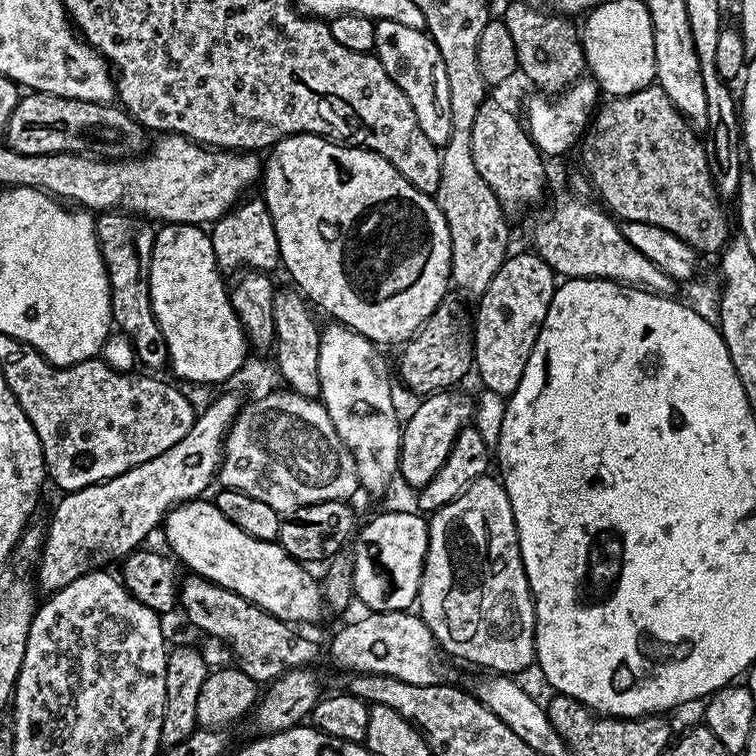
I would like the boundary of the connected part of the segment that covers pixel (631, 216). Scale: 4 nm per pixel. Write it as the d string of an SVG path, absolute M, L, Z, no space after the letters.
M651 83L644 87L640 91L635 91L634 94L611 97L596 110L593 115L593 119L590 124L590 129L585 133L583 140L580 144L580 151L582 150L582 166L583 173L589 180L590 184L593 184L597 194L600 196L600 201L617 219L621 221L636 221L636 222L648 222L650 225L656 225L662 227L664 230L670 231L675 237L682 239L691 248L695 249L697 253L704 254L704 252L710 254L719 253L723 251L723 248L731 239L732 230L728 226L728 220L726 214L721 206L721 197L716 191L716 185L713 182L712 175L709 170L709 153L703 144L703 141L699 140L697 131L691 124L685 119L683 115L677 110L674 104L671 102L669 96L660 85Z

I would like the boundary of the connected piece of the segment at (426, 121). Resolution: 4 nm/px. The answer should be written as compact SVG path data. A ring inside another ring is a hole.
M393 20L376 21L374 42L374 55L382 62L386 74L390 74L404 91L406 98L410 98L422 134L426 134L430 142L442 146L450 138L450 82L446 79L446 62L442 62L438 46L434 46L425 29L402 26L402 22Z

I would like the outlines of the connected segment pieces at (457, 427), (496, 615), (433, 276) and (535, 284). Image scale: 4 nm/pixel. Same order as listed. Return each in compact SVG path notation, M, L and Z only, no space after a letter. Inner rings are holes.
M445 390L443 392L434 392L423 397L424 400L412 413L408 420L403 421L400 434L400 471L399 479L405 480L412 487L412 490L425 488L438 474L442 462L450 454L458 434L473 419L474 404L471 399L468 400L460 390Z
M495 475L479 476L461 496L454 498L454 502L431 513L428 520L428 549L424 559L424 573L418 597L418 615L424 619L426 626L434 634L437 645L449 657L452 655L457 656L460 660L469 660L470 663L477 664L480 668L488 668L484 670L492 674L517 674L516 672L524 672L528 667L533 667L536 658L536 607L532 604L532 591L528 585L526 570L522 562L520 539L516 533L510 498L506 494L503 483Z
M300 132L297 136L285 136L283 140L272 145L267 156L262 168L262 185L264 184L262 199L276 220L280 264L288 271L289 278L293 280L289 281L317 309L320 307L328 318L354 329L377 346L383 346L383 344L400 346L411 340L432 317L436 307L449 295L448 288L450 289L452 279L450 226L446 226L446 218L440 207L436 205L435 199L422 194L422 190L410 186L410 182L406 182L406 178L402 178L402 174L398 174L398 170L394 170L394 166L390 166L386 158L369 152L367 148L349 148L347 144L337 144L334 140L325 140L322 136L311 136L308 132Z
M535 251L509 255L504 265L490 278L490 286L478 297L480 304L474 308L474 372L480 375L480 384L505 398L518 390L526 362L538 342L546 310L558 287L558 277Z

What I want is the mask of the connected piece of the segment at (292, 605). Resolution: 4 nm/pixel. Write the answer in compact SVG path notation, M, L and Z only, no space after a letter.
M197 498L176 505L164 517L163 532L169 546L172 547L171 555L183 567L185 564L189 573L201 576L203 580L209 580L212 584L246 598L259 606L263 612L268 612L279 620L286 620L293 626L300 626L300 623L308 624L320 615L325 615L326 605L321 581L317 577L315 580L304 569L307 567L301 561L295 560L276 540L259 540L246 534L246 530L238 530L238 526L234 526L234 522L230 522L230 518L226 518L226 514L222 514L222 510L218 510L218 506L211 499Z

